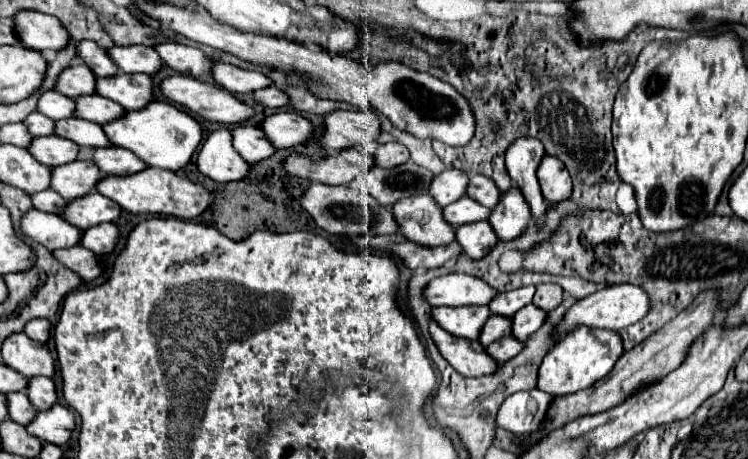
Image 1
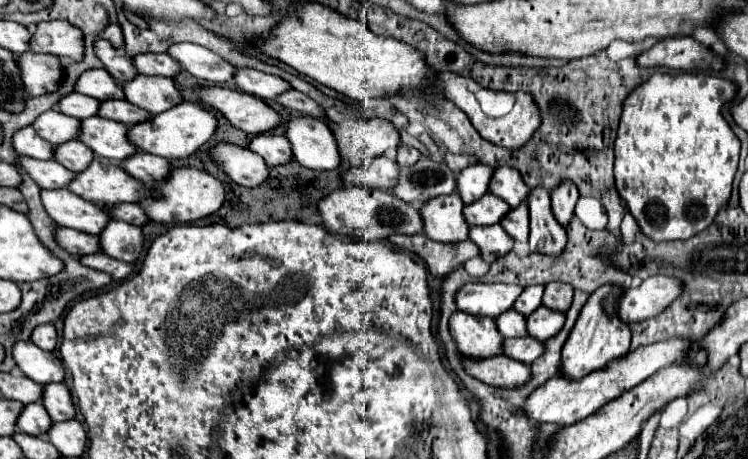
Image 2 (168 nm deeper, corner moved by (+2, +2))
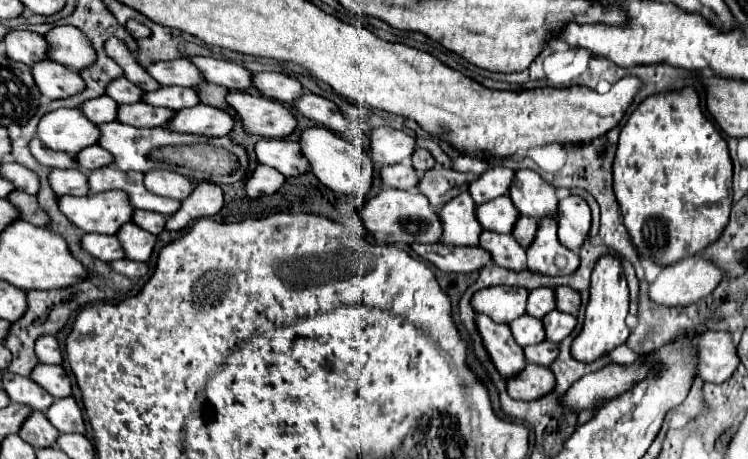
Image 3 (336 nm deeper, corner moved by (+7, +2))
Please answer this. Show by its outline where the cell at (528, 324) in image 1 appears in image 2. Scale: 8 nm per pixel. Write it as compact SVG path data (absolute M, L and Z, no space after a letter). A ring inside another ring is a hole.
M541 307L541 309L533 311L527 317L527 325L529 325L529 335L531 337L535 337L539 341L547 341L547 339L555 337L563 329L565 313Z

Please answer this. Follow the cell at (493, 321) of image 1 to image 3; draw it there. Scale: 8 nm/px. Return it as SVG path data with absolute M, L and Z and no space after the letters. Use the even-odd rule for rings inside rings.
M524 315L524 317L518 317L516 321L512 321L510 323L510 331L512 331L512 335L514 335L514 339L516 339L516 343L520 347L544 341L542 321L534 319L530 315Z

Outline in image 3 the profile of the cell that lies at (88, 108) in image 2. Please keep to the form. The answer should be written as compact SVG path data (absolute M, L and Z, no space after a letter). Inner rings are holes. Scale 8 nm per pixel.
M100 95L96 99L88 99L86 103L82 103L78 109L94 123L94 125L100 125L100 123L108 123L108 121L114 121L116 119L116 101L112 101L108 95Z

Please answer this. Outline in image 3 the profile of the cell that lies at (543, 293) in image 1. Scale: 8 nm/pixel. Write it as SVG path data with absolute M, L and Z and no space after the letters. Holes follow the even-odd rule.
M560 285L560 287L554 287L554 293L556 293L556 309L558 311L564 311L570 315L578 313L578 307L580 307L578 291L574 291L572 287Z

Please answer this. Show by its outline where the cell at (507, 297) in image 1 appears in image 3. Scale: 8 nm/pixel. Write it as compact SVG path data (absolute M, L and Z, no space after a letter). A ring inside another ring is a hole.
M540 287L540 289L532 289L528 295L528 305L526 305L526 313L542 319L548 311L552 311L554 305L554 289L548 287Z

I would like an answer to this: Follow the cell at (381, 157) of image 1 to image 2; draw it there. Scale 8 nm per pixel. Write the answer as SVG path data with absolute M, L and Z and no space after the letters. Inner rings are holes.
M401 145L399 151L397 151L397 163L399 165L415 165L415 161L421 159L421 151L413 149L413 147L407 147L407 145Z

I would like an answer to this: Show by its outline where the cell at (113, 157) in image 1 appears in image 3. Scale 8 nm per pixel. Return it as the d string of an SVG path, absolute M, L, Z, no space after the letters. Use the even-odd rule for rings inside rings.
M152 169L144 173L144 183L148 191L178 199L178 201L186 199L188 193L192 191L192 183L186 177L182 177L180 173L168 171L168 169Z

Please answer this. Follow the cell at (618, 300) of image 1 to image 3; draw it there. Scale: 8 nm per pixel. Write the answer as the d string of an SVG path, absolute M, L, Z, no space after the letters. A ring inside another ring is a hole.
M688 257L680 263L666 265L656 281L648 287L650 301L668 307L686 307L708 297L720 283L722 273L710 261Z

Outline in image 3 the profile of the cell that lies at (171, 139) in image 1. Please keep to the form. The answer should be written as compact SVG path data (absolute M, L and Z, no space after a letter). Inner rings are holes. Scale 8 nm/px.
M198 103L194 107L176 111L172 121L168 121L164 129L174 131L174 133L222 137L222 135L228 135L232 127L234 127L234 121L226 111Z

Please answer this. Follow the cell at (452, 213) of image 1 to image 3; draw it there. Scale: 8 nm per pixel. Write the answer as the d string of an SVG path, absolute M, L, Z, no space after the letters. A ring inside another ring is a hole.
M508 195L496 197L496 199L486 201L484 205L476 207L476 217L478 217L482 229L496 231L496 233L510 233L518 215L520 213L516 211L516 207L508 199Z

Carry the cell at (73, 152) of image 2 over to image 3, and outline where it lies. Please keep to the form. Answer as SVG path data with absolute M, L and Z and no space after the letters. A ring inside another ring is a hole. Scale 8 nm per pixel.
M90 145L88 149L82 149L80 153L76 153L74 159L76 159L78 167L84 169L84 171L94 171L98 167L104 167L104 165L112 163L110 153L106 153L100 145Z

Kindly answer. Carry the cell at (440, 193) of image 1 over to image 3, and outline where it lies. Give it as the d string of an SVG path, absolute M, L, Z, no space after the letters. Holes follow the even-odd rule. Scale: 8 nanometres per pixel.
M488 167L478 179L474 179L468 187L476 205L482 205L494 197L506 195L514 171L506 167Z

